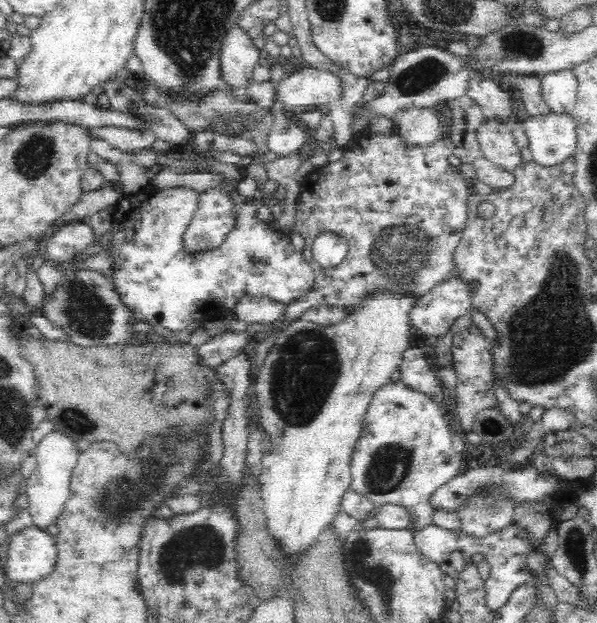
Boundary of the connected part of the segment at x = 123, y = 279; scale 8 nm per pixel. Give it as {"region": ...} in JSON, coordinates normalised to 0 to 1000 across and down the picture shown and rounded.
{"region":[[[248,294],[229,310],[198,321],[188,342],[186,390],[191,390],[196,400],[186,406],[193,427],[186,443],[193,449],[198,469],[204,470],[206,483],[224,493],[233,512],[250,522],[270,522],[286,535],[300,535],[317,518],[343,510],[343,502],[355,494],[375,493],[380,499],[390,498],[394,483],[404,474],[441,475],[477,491],[523,465],[529,438],[506,408],[491,401],[486,385],[461,380],[462,371],[456,364],[456,355],[430,355],[422,321],[397,311],[392,319],[399,335],[394,368],[379,379],[367,396],[323,409],[313,406],[307,396],[305,377],[322,355],[322,343],[332,329],[330,308],[325,303],[300,299],[265,305]]]}

